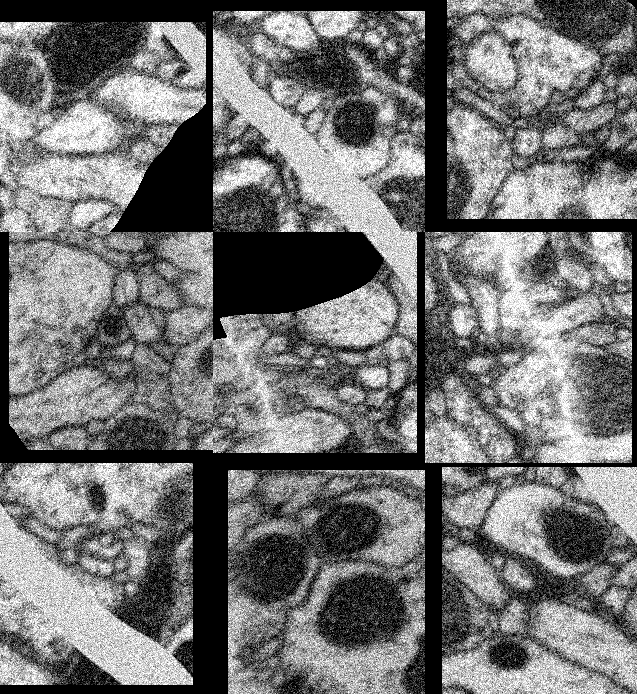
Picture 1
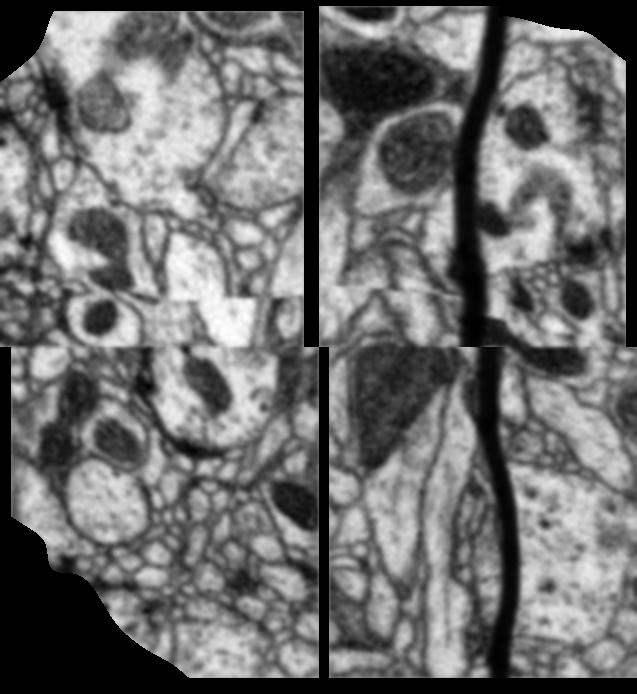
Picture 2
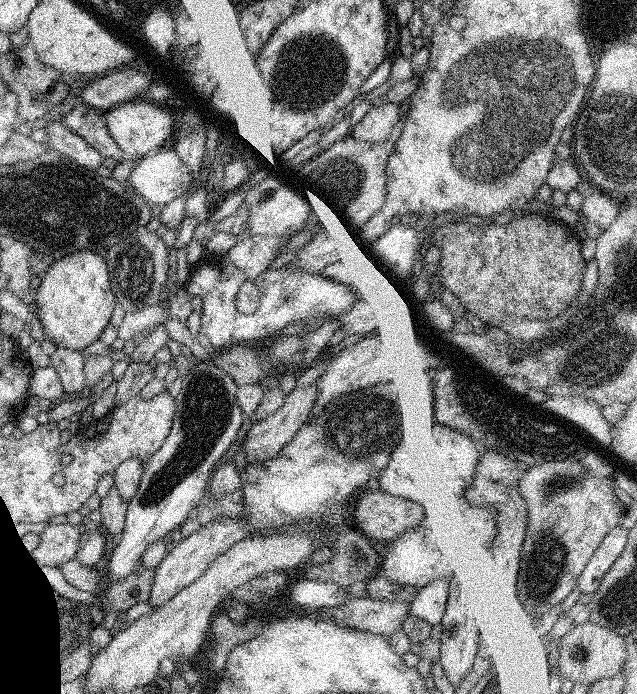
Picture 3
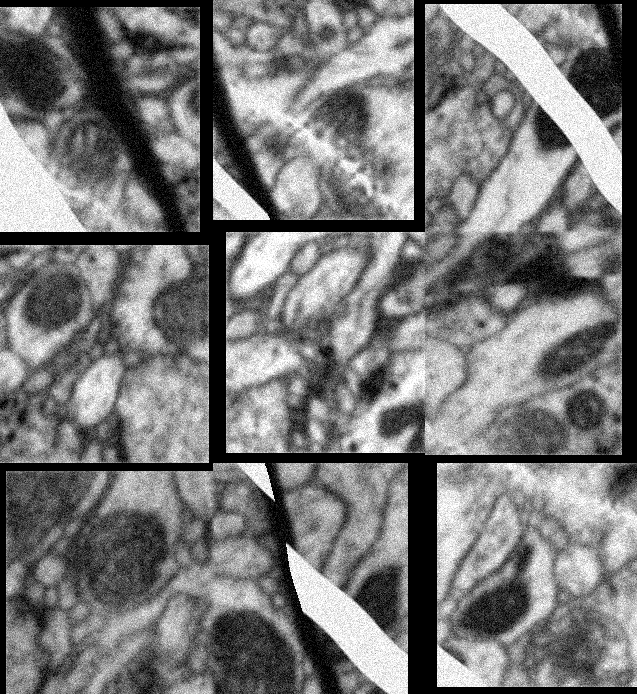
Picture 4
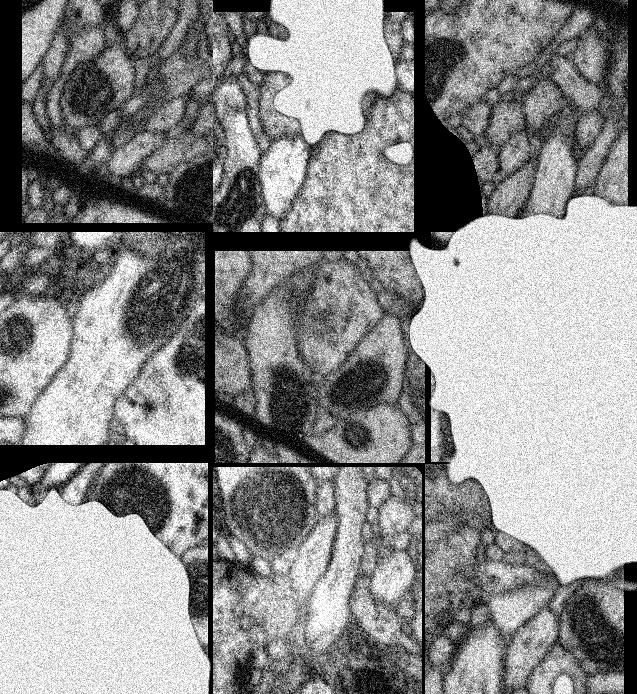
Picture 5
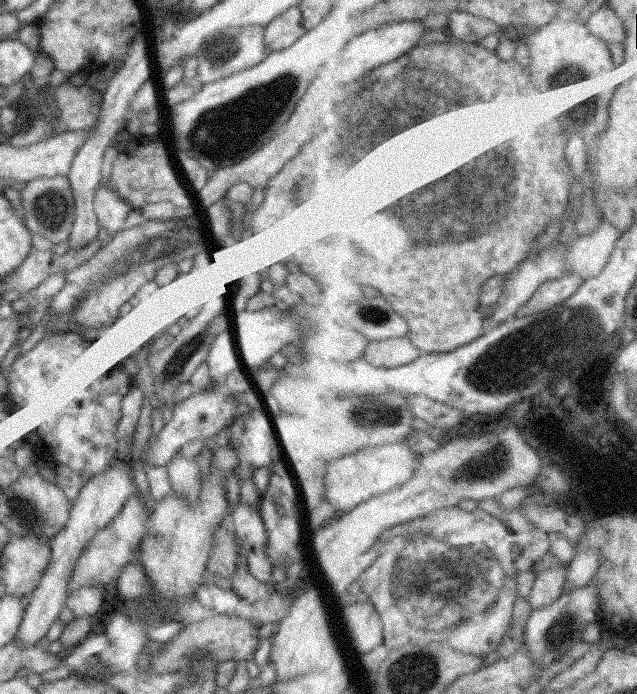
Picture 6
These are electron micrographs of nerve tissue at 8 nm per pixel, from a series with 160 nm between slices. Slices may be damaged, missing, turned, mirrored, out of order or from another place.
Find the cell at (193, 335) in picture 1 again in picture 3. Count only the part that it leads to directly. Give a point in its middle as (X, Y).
(430, 603)

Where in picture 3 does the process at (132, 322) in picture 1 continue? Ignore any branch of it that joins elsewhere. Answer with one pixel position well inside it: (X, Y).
(365, 615)

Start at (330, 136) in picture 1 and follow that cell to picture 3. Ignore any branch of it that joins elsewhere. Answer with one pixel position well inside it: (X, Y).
(278, 210)

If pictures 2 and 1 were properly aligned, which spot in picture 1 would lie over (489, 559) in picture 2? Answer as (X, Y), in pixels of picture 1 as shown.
(443, 458)

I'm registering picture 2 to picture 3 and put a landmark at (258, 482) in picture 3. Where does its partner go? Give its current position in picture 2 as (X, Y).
(385, 475)

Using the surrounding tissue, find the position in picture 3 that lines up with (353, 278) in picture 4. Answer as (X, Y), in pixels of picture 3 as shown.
(188, 583)

